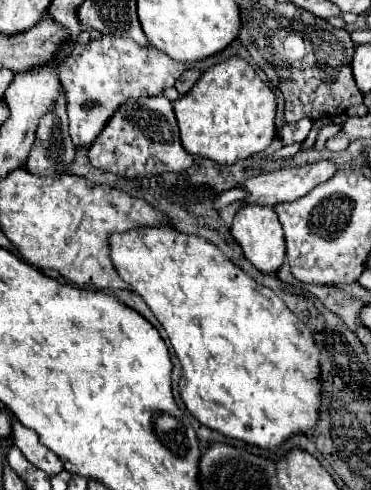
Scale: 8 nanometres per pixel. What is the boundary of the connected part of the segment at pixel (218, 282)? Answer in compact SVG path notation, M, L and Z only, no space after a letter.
M161 226L161 228L133 228L127 230L123 234L113 234L109 236L109 248L111 248L111 262L117 270L117 274L131 286L133 292L137 292L145 304L151 308L151 312L155 314L155 318L159 320L159 324L163 326L163 330L169 336L169 342L175 350L175 356L181 362L181 382L179 382L179 394L181 400L185 402L187 410L205 426L243 440L247 444L257 444L261 448L277 448L283 440L287 440L293 434L305 432L315 428L317 422L317 408L319 408L319 394L321 394L321 384L319 384L319 352L317 346L313 342L311 330L305 326L305 322L301 322L287 306L285 302L267 286L261 286L259 282L255 282L251 276L247 276L243 270L239 270L211 240L197 236L197 234L185 234L179 232L175 228L169 226Z

